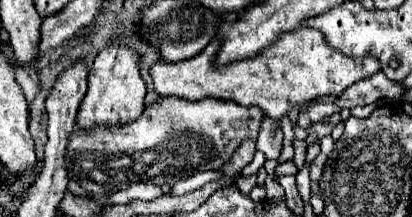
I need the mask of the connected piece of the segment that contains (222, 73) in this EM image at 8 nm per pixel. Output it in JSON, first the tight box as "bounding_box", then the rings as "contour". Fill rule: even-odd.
{"bounding_box":[150,26,380,120],"contour":[[[298,26],[292,32],[284,32],[276,42],[266,46],[254,58],[246,58],[240,62],[232,62],[226,66],[216,66],[214,56],[218,54],[222,40],[214,38],[206,50],[190,60],[182,60],[176,64],[156,62],[150,68],[150,76],[154,80],[154,90],[158,96],[176,96],[186,100],[202,100],[202,98],[218,98],[236,102],[240,106],[256,106],[266,116],[280,120],[292,106],[304,104],[312,98],[340,94],[354,82],[372,76],[380,70],[380,62],[372,56],[366,60],[350,58],[334,48],[330,48],[324,40],[324,34]]]}

